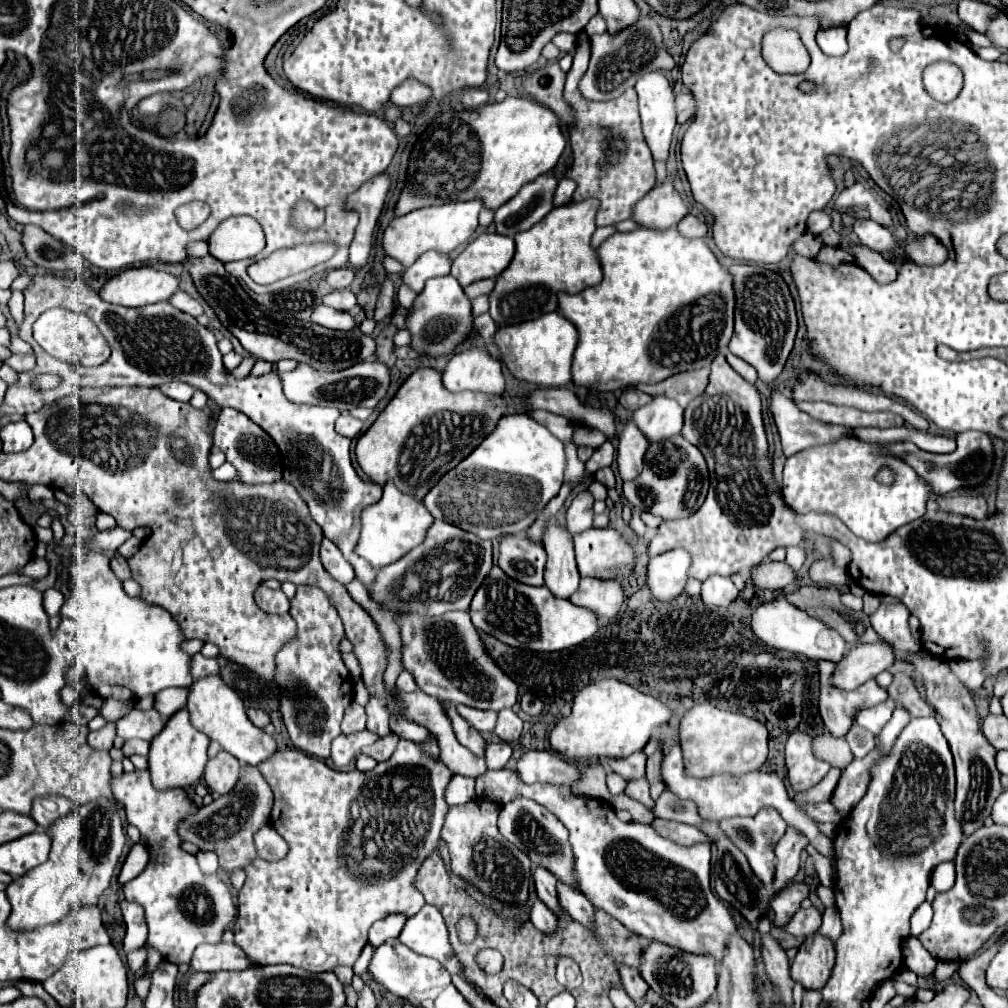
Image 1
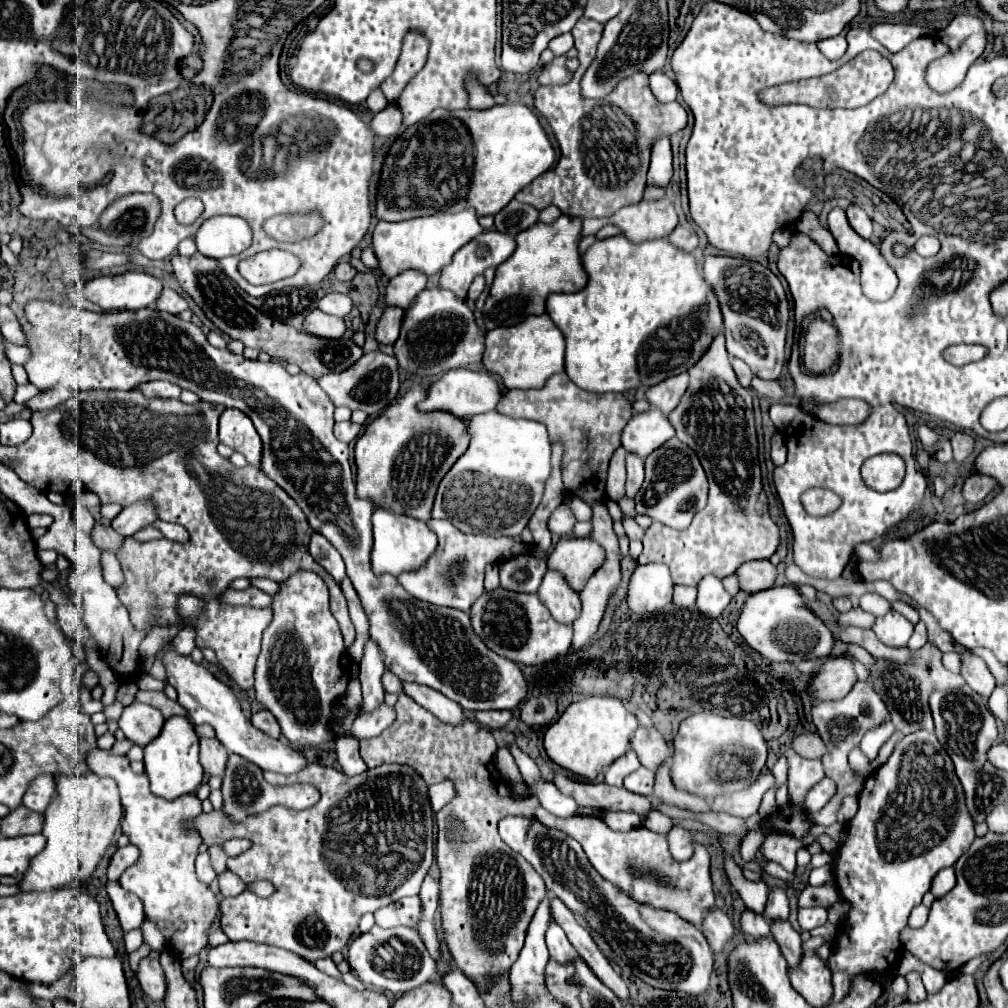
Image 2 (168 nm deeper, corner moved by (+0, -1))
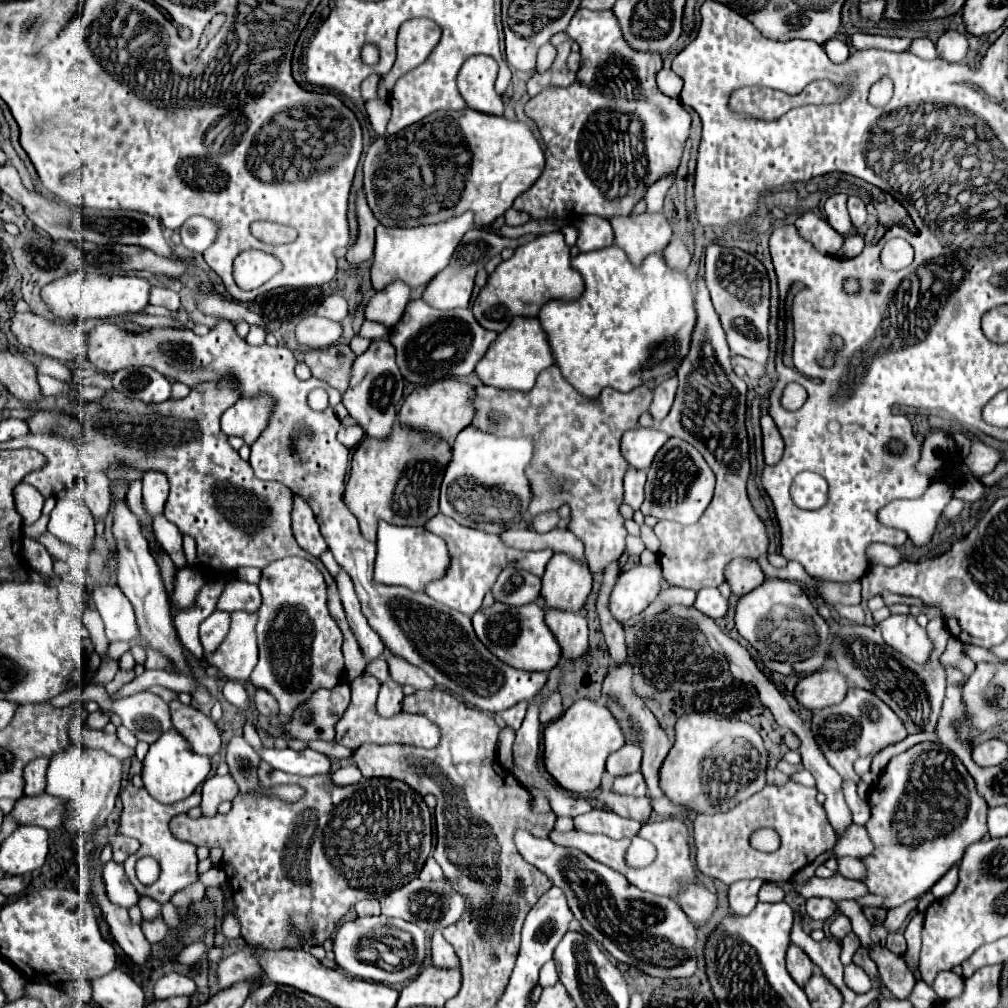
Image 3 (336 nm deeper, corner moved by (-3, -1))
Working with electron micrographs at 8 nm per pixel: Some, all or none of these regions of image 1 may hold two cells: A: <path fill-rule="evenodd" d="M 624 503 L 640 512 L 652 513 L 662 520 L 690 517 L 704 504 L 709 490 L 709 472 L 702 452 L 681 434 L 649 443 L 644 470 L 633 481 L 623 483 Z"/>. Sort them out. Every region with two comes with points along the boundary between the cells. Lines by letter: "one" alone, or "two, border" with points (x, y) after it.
A: one

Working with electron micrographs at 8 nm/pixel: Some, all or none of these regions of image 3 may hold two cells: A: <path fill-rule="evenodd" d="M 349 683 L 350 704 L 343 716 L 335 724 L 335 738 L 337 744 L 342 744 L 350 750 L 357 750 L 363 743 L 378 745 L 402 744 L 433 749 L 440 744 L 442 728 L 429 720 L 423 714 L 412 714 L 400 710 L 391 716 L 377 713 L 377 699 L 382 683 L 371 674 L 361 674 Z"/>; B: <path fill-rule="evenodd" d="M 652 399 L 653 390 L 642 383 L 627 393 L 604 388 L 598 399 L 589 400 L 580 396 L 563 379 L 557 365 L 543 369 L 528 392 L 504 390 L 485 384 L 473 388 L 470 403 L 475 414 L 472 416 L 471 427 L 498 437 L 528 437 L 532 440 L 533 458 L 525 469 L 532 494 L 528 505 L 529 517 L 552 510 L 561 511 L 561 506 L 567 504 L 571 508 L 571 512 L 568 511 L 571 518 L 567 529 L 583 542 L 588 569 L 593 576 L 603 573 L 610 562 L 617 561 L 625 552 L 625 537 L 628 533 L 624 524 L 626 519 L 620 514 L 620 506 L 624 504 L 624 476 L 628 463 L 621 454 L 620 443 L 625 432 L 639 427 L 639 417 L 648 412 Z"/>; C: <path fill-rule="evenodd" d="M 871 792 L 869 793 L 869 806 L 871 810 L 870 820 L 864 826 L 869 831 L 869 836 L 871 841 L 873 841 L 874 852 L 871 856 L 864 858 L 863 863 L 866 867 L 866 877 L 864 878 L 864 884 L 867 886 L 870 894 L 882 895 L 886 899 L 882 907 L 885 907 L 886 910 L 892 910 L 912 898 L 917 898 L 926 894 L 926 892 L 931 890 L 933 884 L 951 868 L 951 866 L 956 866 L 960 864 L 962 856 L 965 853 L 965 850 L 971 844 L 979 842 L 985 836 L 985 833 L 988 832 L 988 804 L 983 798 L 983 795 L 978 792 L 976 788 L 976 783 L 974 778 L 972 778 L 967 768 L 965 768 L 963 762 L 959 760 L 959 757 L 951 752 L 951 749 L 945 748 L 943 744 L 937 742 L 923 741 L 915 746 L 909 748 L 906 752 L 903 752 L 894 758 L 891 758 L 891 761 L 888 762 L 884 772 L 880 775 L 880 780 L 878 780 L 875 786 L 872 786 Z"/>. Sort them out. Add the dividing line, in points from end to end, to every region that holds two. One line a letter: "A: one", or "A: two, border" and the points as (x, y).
A: one
B: one
C: one

